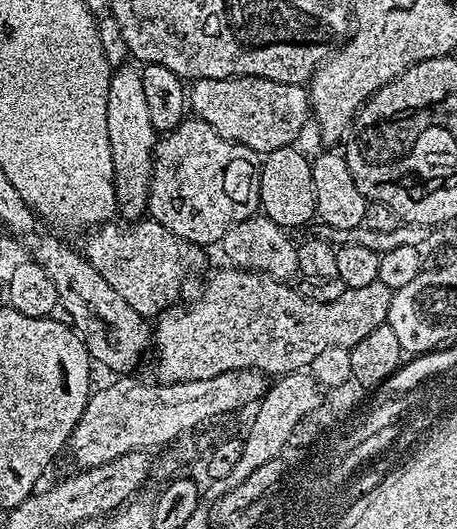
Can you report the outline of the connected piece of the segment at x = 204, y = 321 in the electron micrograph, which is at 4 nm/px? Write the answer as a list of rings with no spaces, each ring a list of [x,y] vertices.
[[[225,268],[218,270],[206,282],[206,287],[202,290],[202,295],[191,304],[187,310],[178,310],[179,308],[170,308],[157,319],[156,325],[152,330],[152,346],[156,351],[158,349],[158,374],[163,383],[171,382],[192,382],[194,380],[212,380],[212,376],[220,376],[224,372],[233,370],[258,370],[261,374],[267,376],[281,376],[283,374],[293,374],[295,372],[305,371],[316,360],[317,354],[326,351],[327,348],[336,348],[337,346],[355,346],[368,332],[386,325],[388,316],[388,304],[390,303],[391,290],[384,283],[377,281],[368,284],[364,288],[346,289],[344,296],[340,300],[332,300],[328,304],[320,304],[316,300],[308,300],[304,295],[299,294],[293,285],[285,281],[270,278],[267,274],[256,274],[253,270],[239,270],[237,268]]]

